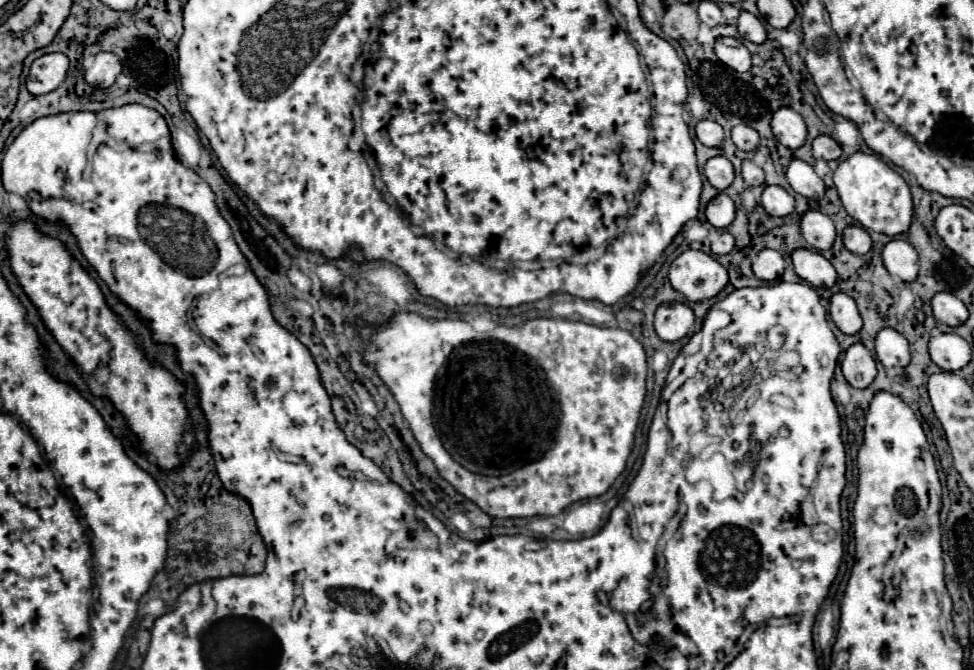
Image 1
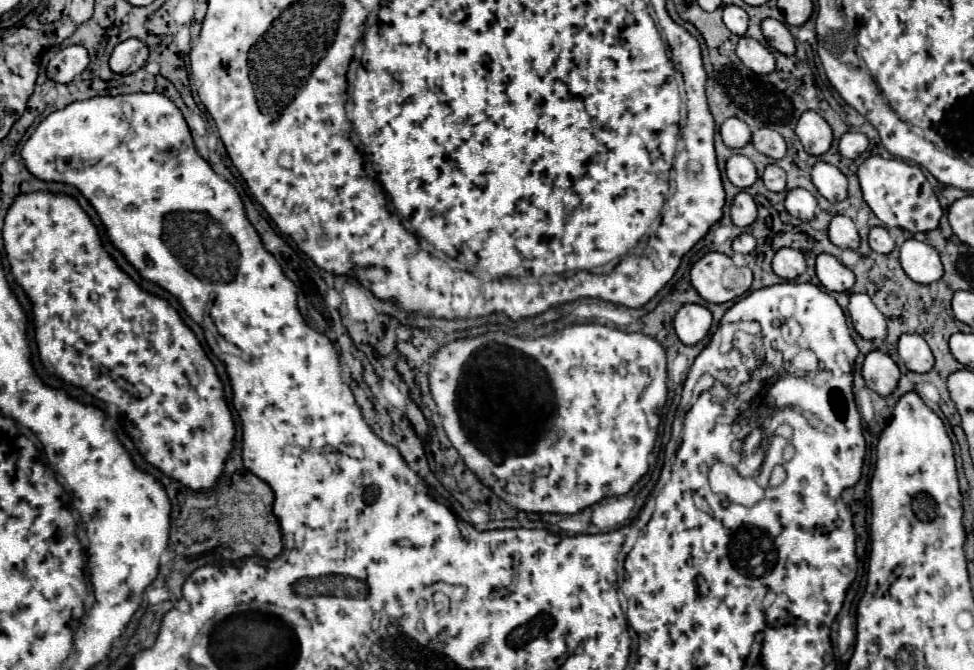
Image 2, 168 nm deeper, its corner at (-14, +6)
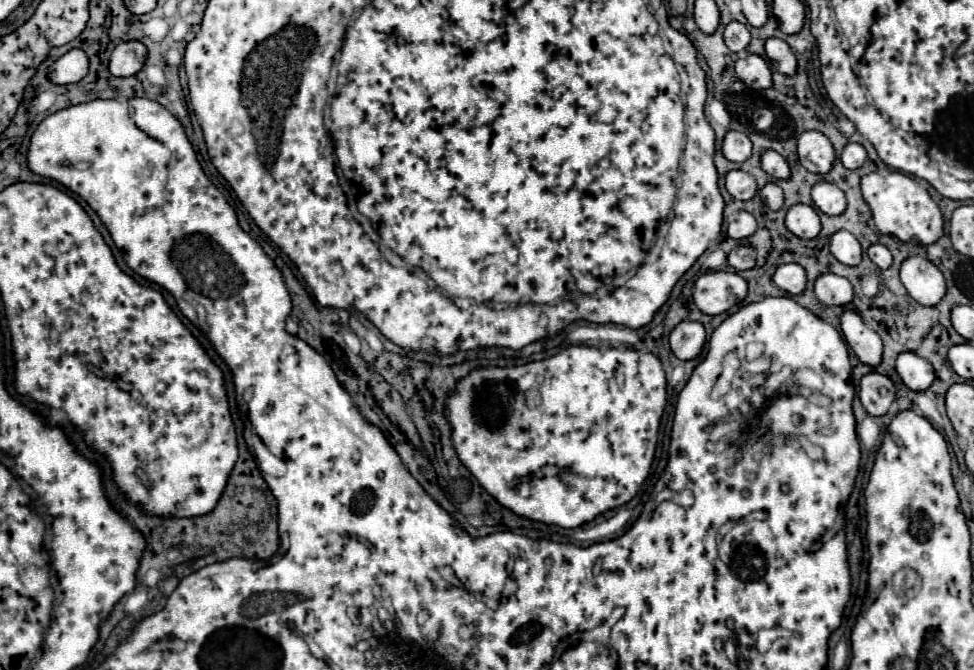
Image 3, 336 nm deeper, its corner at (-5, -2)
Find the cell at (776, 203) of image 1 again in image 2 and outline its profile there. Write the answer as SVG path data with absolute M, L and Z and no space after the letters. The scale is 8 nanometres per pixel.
M796 188L790 190L786 194L786 210L794 216L800 218L804 222L810 222L816 218L816 208L818 208L818 200L804 188Z

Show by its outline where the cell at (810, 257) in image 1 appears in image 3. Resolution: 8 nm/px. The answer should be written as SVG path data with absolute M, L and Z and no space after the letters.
M827 272L815 280L815 296L827 306L847 306L853 300L853 288L847 278Z

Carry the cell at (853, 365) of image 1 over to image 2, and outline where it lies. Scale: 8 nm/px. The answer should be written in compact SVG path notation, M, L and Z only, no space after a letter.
M872 350L864 360L862 376L870 390L874 390L880 396L890 396L900 380L900 370L888 354Z

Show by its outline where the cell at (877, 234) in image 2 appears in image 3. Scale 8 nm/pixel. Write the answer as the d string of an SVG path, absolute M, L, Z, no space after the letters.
M871 244L869 248L867 248L867 254L869 254L869 258L871 258L871 262L875 262L879 268L889 268L891 266L891 262L893 262L893 258L891 258L891 252L887 250L887 246L883 246L883 244Z

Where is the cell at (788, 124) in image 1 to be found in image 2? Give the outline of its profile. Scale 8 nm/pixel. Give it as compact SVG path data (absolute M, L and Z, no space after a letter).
M804 112L802 118L798 120L796 134L798 134L802 146L806 148L806 152L814 154L814 156L826 154L834 140L832 128L818 112Z

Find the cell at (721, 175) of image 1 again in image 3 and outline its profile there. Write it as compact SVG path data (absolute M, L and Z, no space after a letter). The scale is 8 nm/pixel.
M731 170L725 176L725 188L727 192L737 200L751 200L757 192L755 178L743 170Z

